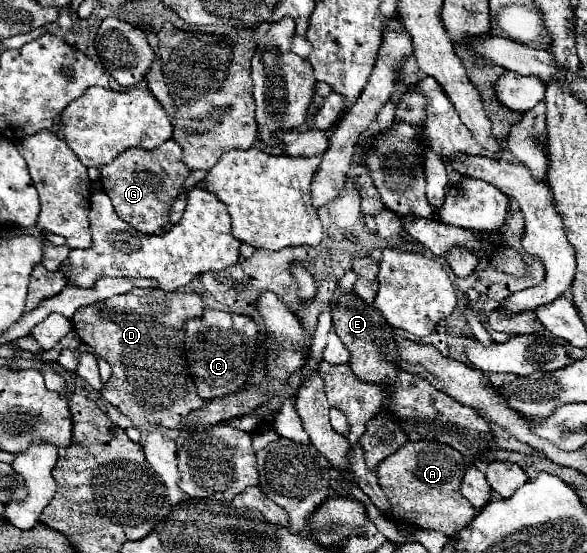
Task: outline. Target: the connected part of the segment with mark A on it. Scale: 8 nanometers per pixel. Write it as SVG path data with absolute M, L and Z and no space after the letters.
M421 440L407 442L387 460L383 460L383 464L377 468L377 478L391 502L393 518L413 526L443 532L445 536L455 536L459 528L465 528L475 516L475 510L459 490L465 470L467 462L457 450L441 442Z

